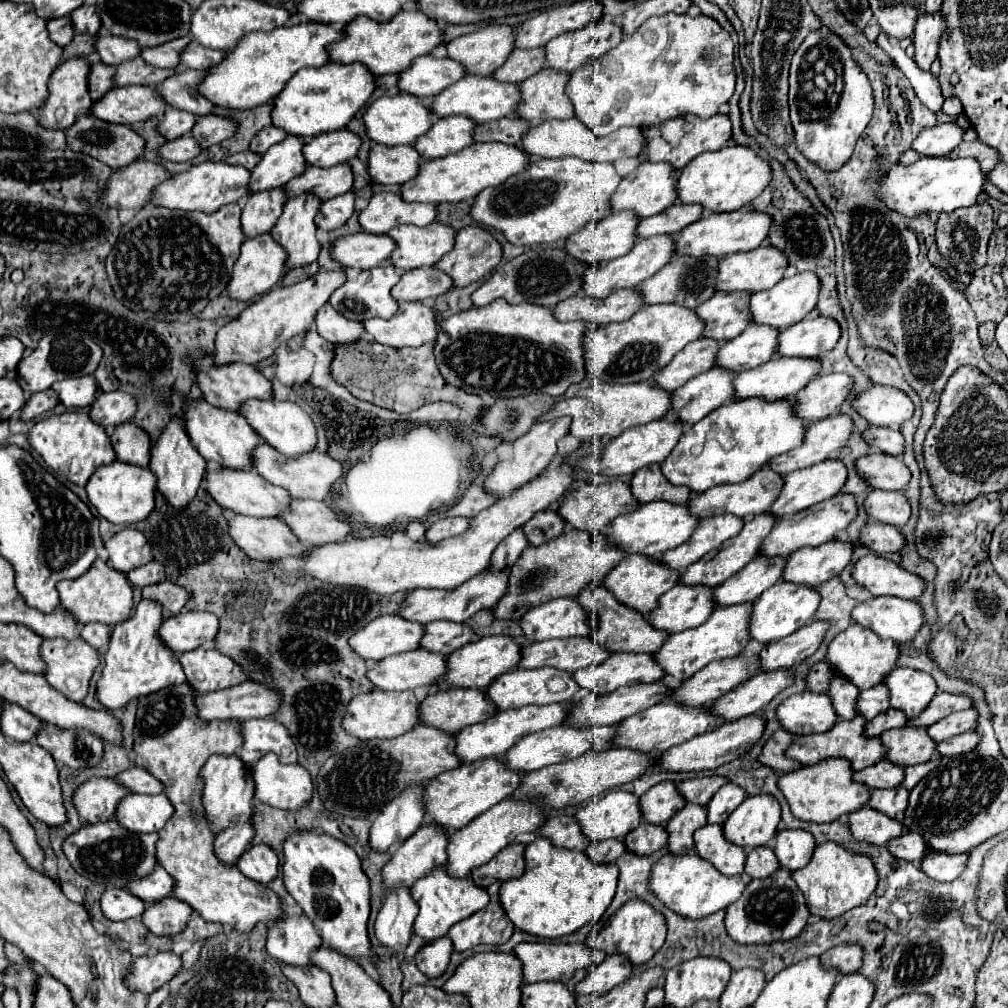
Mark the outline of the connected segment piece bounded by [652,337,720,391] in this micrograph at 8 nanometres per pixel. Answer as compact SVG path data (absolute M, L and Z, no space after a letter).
M708 337L696 339L686 345L686 349L680 351L664 369L660 369L660 373L656 373L652 381L666 391L676 391L686 385L692 377L712 369L716 365L718 349L720 341L712 341Z

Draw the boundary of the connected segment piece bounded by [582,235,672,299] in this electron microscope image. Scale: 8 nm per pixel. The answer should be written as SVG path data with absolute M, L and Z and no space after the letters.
M660 235L660 237L650 237L650 239L638 239L634 249L628 255L622 255L618 259L612 259L608 263L602 263L598 267L598 271L590 271L586 269L584 273L584 293L588 297L608 297L610 291L616 289L632 289L640 283L644 283L648 277L652 277L652 273L658 273L672 257L672 235Z

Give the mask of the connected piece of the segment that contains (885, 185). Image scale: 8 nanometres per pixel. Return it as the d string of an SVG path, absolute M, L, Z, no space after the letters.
M920 157L914 165L894 165L886 177L880 179L882 199L890 209L904 213L908 217L928 211L954 211L960 207L976 205L978 195L984 193L984 183L988 175L980 169L976 159L952 159L952 157Z

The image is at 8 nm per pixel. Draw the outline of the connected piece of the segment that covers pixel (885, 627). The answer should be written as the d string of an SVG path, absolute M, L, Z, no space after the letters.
M876 597L860 603L852 611L852 619L872 629L880 639L892 639L906 645L914 639L920 625L924 625L922 605L898 597Z

